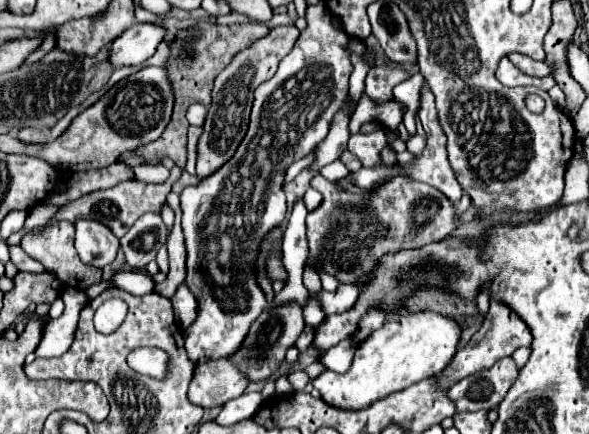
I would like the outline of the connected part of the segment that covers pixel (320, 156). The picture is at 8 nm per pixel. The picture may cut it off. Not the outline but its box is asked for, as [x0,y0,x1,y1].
[310,97,354,171]

